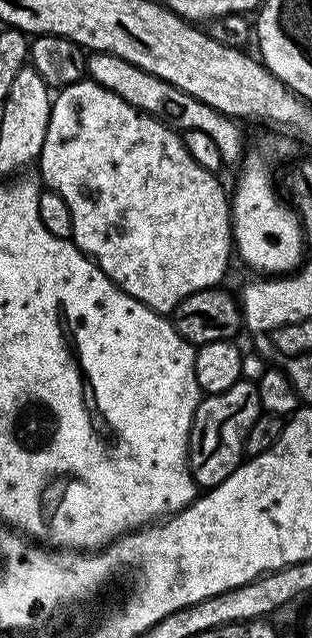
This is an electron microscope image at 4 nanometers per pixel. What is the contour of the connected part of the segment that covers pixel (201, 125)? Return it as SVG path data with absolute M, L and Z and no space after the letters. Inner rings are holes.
M90 53L87 58L87 74L92 81L115 92L115 96L127 100L127 104L131 104L144 114L151 114L158 118L166 126L172 126L178 132L194 130L211 136L211 140L215 140L215 145L219 147L219 156L226 167L233 165L236 167L242 161L246 146L245 138L237 127L240 125L228 114L211 108L211 104L203 104L203 100L195 100L195 96L175 88L175 84L167 84L167 80L159 80L159 76L114 54Z

